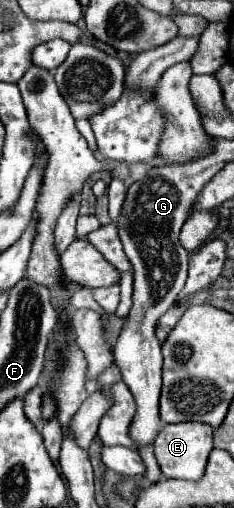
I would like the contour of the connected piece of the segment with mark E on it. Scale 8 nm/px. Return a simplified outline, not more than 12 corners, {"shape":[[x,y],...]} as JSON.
{"shape":[[166,424],[154,442],[166,478],[204,474],[214,428]]}

